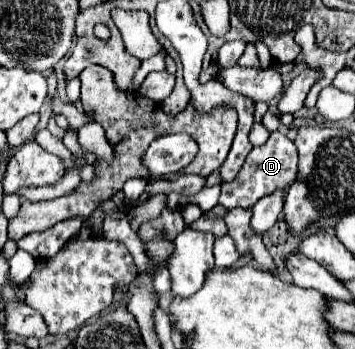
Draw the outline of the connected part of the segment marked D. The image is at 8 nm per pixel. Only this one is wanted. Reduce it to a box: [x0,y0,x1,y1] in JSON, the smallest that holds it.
[219,132,297,210]

